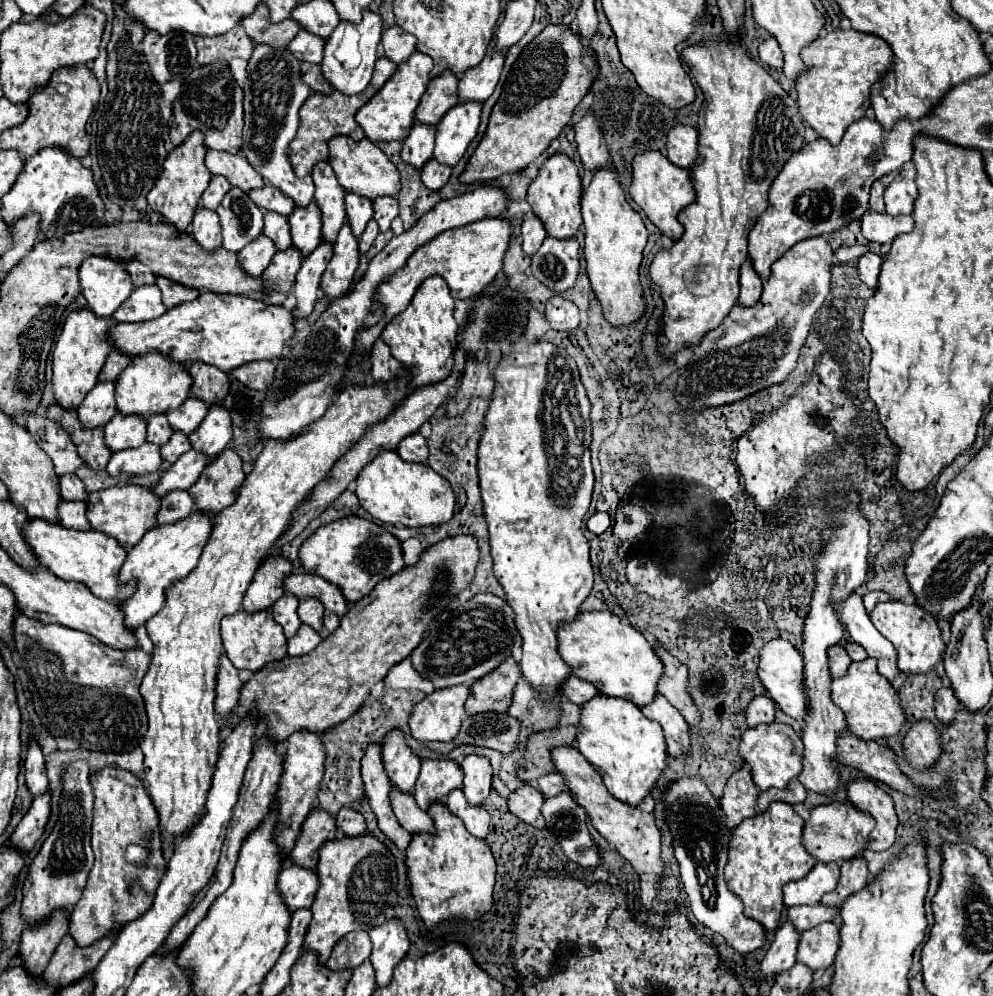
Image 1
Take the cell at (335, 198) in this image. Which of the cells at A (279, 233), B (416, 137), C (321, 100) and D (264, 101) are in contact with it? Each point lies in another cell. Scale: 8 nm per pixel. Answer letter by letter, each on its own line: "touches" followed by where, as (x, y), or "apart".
A: apart
B: apart
C: touches (316, 164)
D: touches (314, 187)

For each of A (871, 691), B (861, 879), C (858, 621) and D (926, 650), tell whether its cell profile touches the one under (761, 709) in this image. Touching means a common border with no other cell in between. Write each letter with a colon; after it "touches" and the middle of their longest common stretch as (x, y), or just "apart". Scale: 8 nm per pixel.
A: apart
B: apart
C: apart
D: apart

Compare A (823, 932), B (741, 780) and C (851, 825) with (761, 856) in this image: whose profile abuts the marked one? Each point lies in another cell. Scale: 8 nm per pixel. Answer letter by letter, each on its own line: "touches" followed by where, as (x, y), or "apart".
A: apart
B: touches (744, 819)
C: touches (803, 845)

